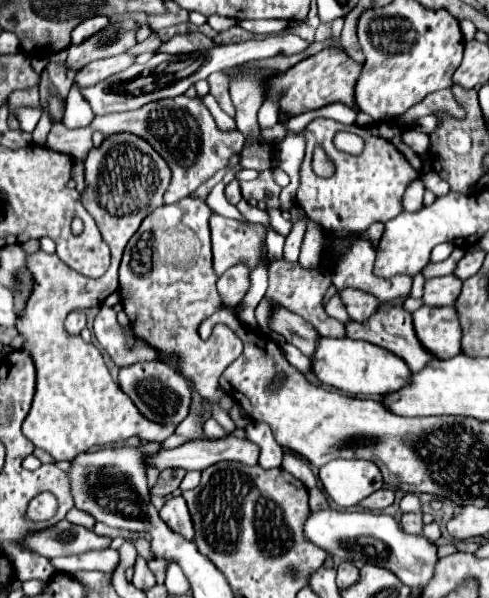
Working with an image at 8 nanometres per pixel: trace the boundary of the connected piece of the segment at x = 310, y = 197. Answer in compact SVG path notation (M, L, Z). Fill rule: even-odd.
M446 89L446 91L436 91L434 95L428 95L418 107L414 107L406 115L394 119L394 123L388 123L388 129L392 133L390 139L376 137L374 135L376 127L360 129L358 125L344 125L344 123L336 123L334 119L324 119L324 117L310 121L306 125L306 129L300 131L306 139L306 155L300 165L300 187L296 191L298 207L302 207L306 211L306 215L312 221L316 221L326 233L348 239L348 241L356 241L356 235L346 235L346 233L358 233L358 231L368 229L372 223L386 223L386 221L394 219L396 215L400 215L402 213L402 195L404 195L406 187L414 179L418 179L422 173L420 157L408 145L404 145L400 141L402 127L408 127L418 117L424 117L424 115L430 115L436 111L448 111L454 117L464 115L464 109L456 103L452 91ZM336 131L350 131L350 133L360 135L364 139L364 145L370 149L364 149L364 153L360 153L358 157L352 157L350 153L338 153L332 143ZM314 145L324 145L330 159L336 161L336 173L330 179L316 177L310 167ZM326 219L332 227L326 227Z

